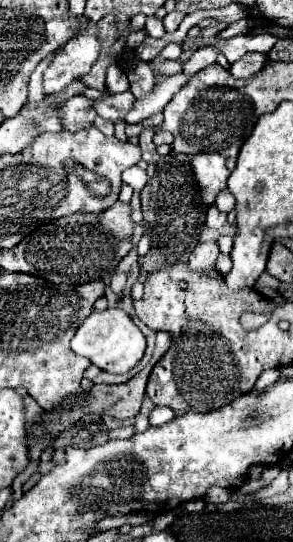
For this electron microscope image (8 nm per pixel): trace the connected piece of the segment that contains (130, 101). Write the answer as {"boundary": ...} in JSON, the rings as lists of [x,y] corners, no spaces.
{"boundary":[[[124,91],[118,95],[112,95],[108,99],[100,99],[94,103],[94,109],[100,117],[116,123],[116,121],[124,121],[126,113],[132,109],[136,97],[132,95],[132,91]]]}

